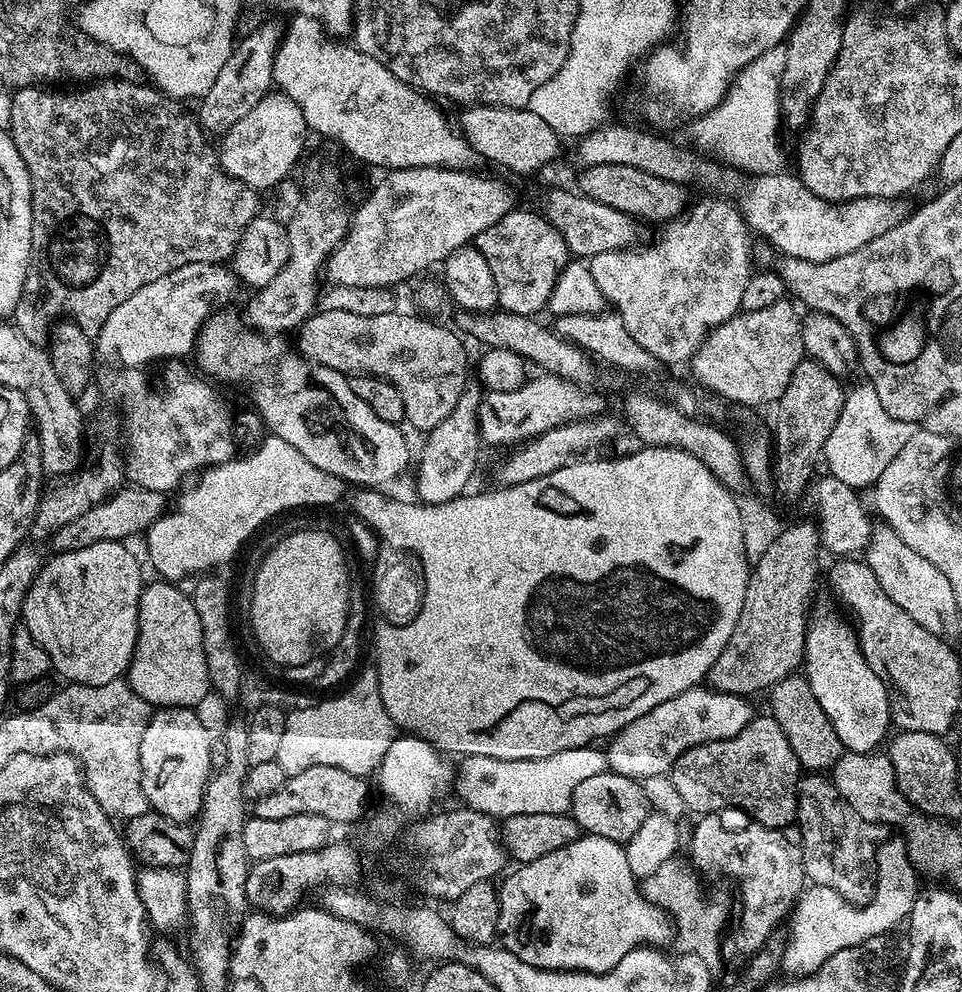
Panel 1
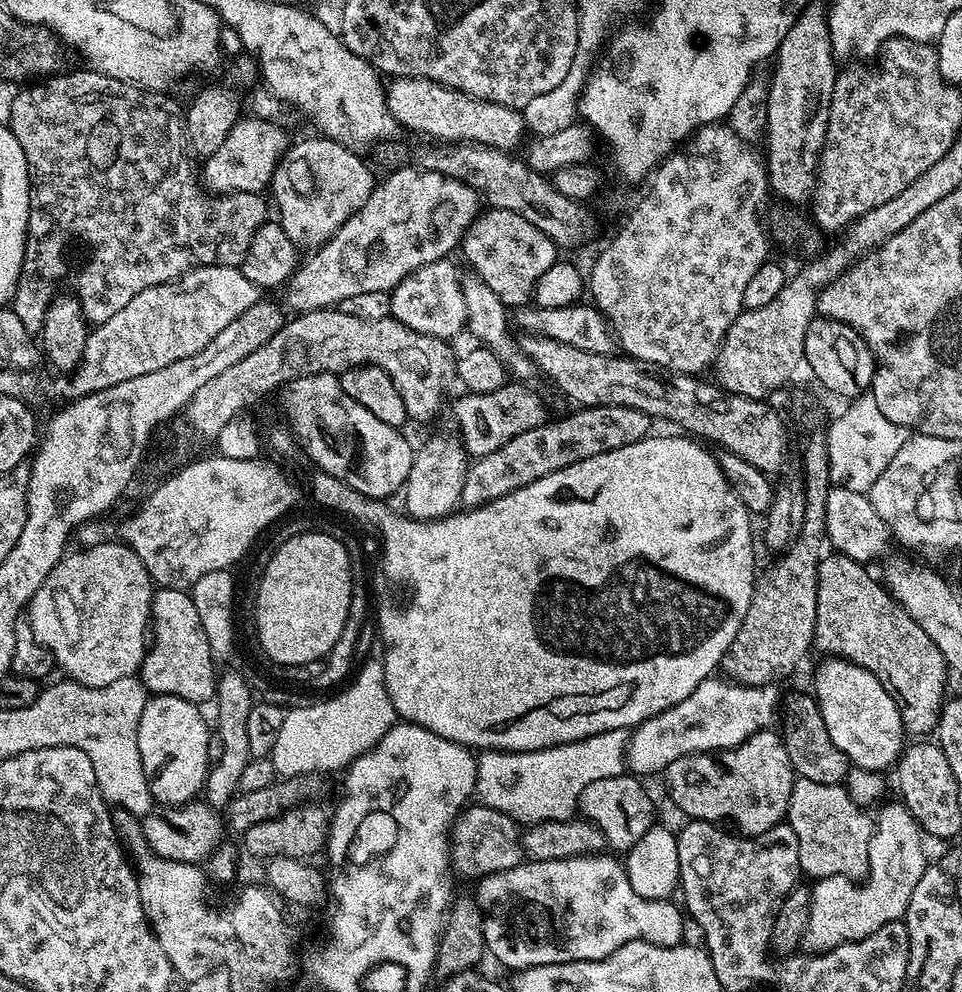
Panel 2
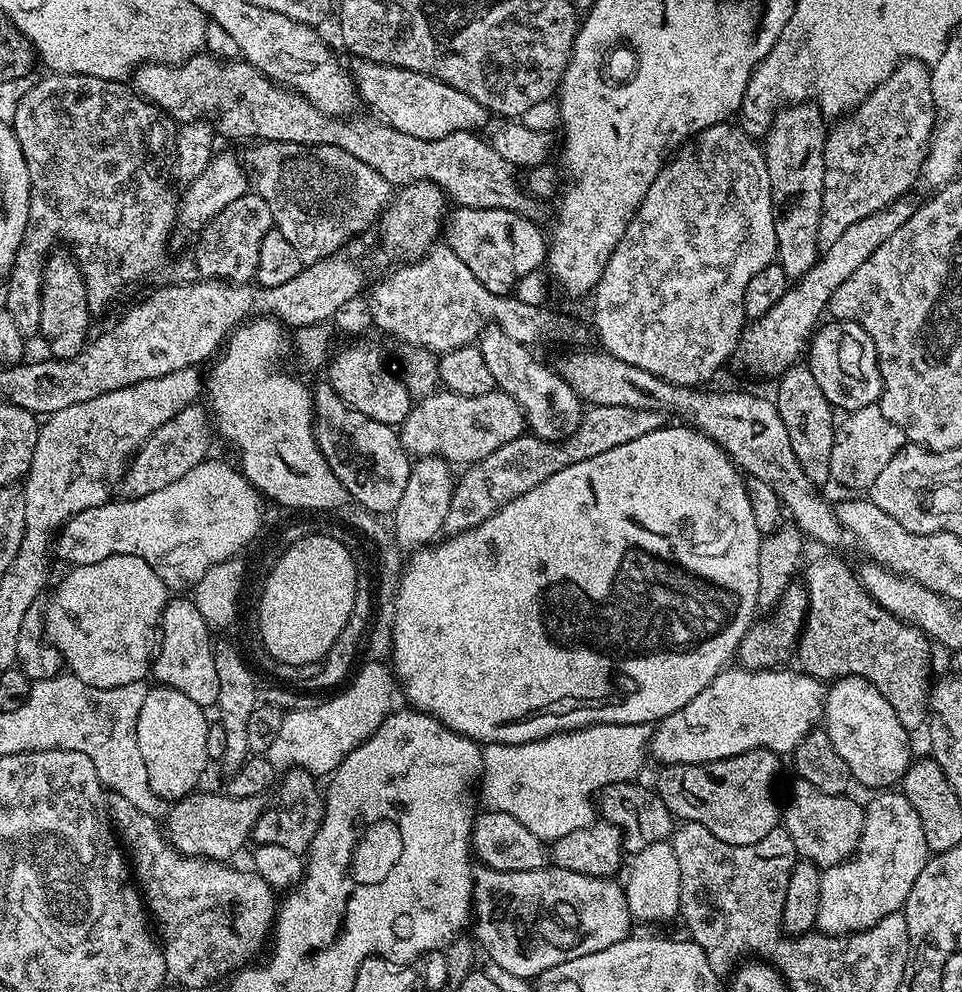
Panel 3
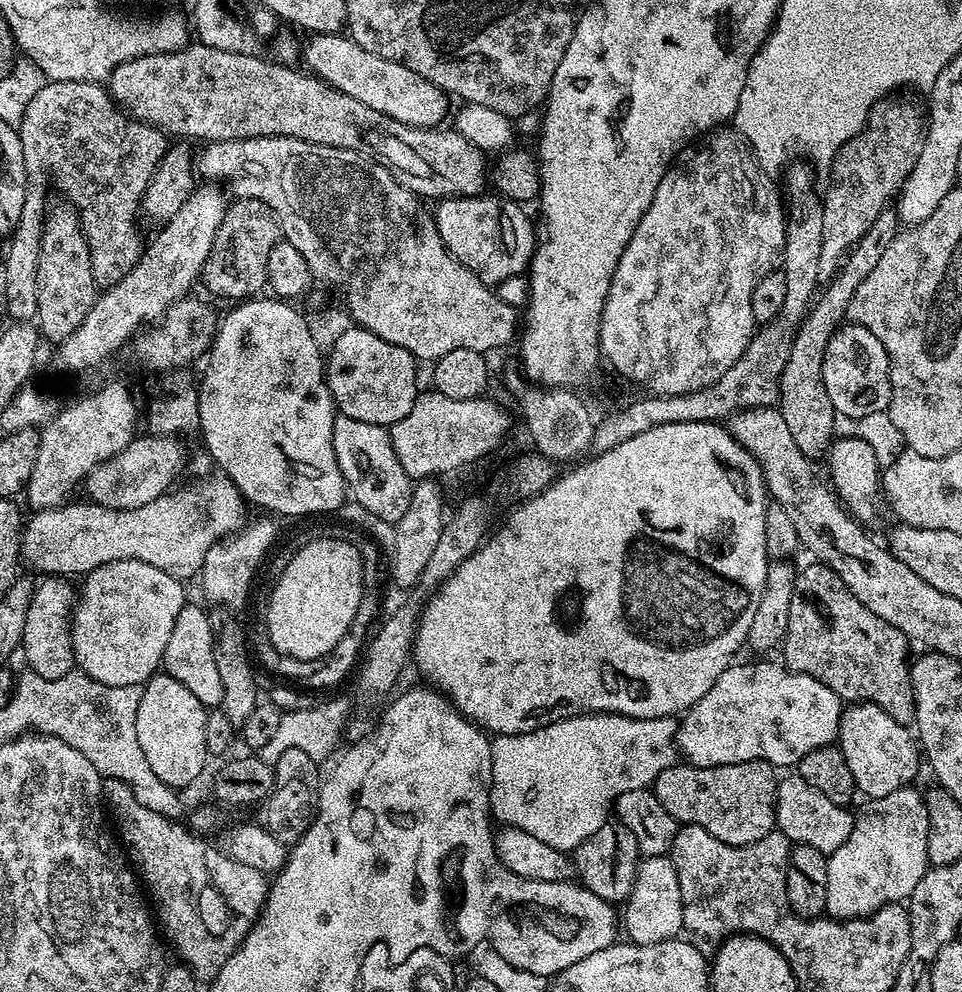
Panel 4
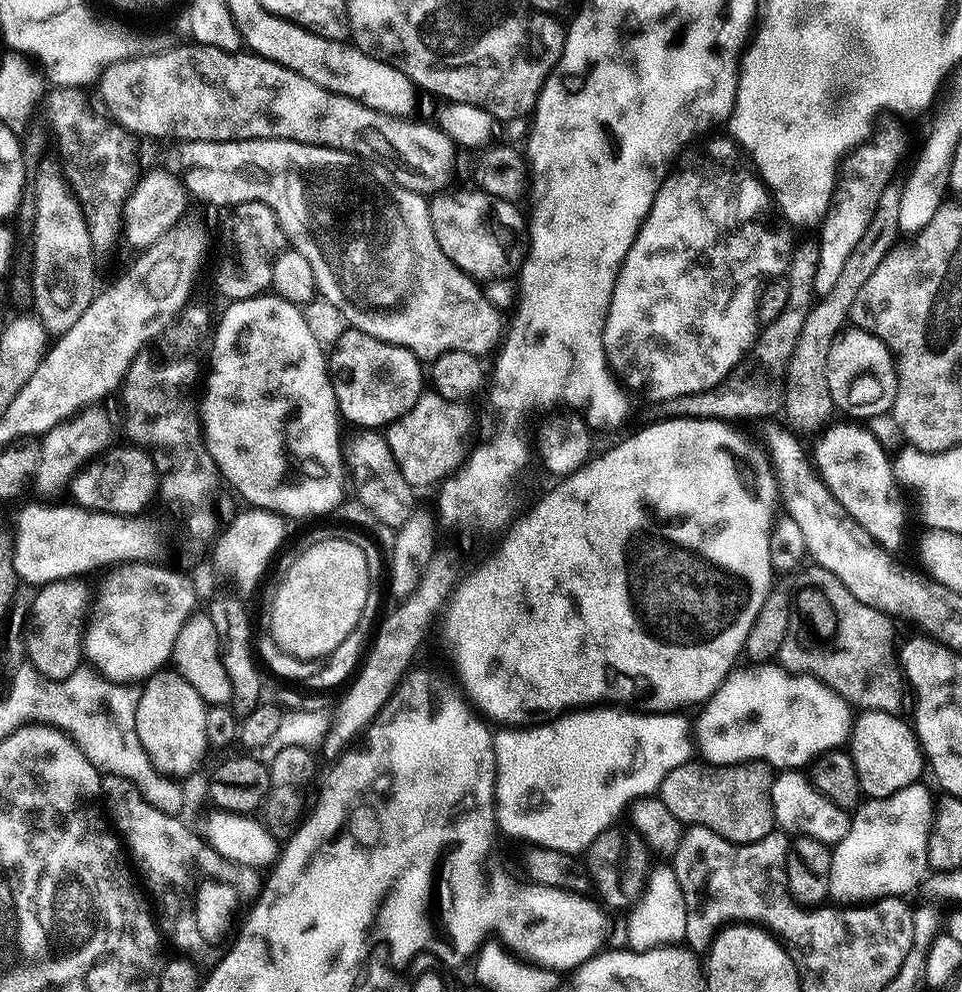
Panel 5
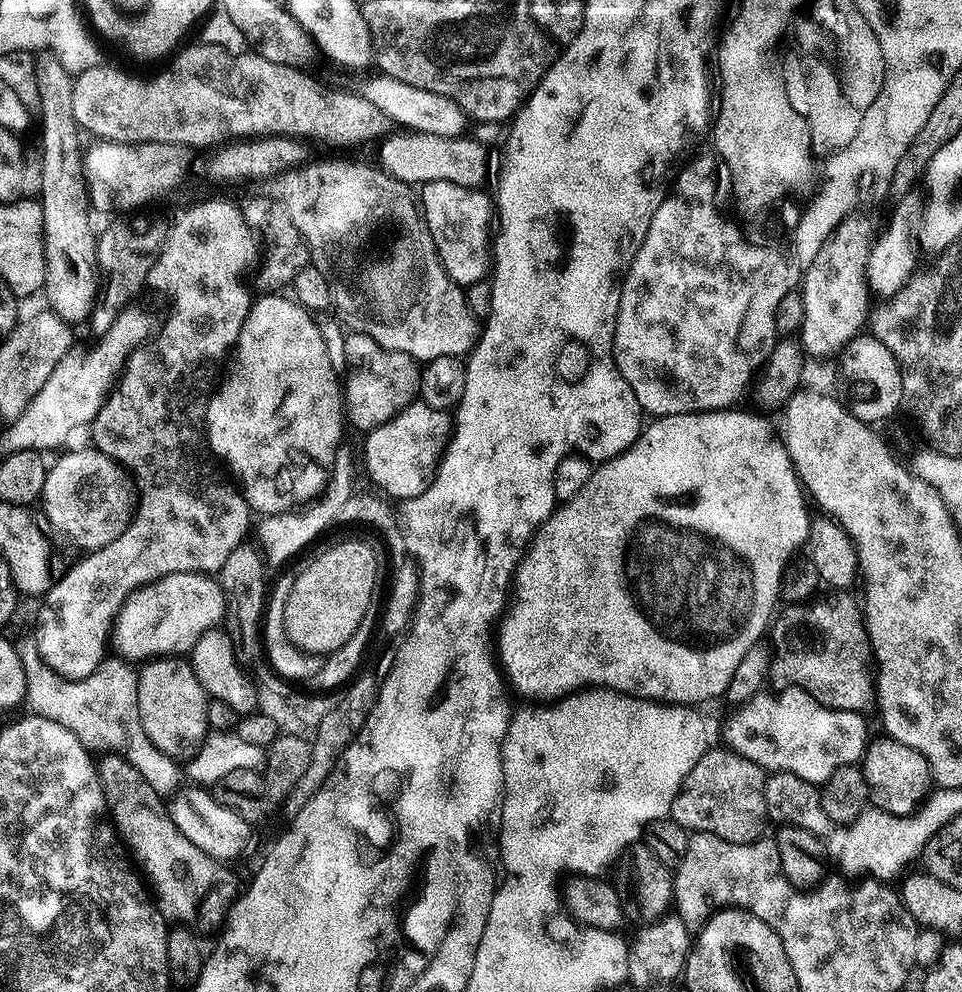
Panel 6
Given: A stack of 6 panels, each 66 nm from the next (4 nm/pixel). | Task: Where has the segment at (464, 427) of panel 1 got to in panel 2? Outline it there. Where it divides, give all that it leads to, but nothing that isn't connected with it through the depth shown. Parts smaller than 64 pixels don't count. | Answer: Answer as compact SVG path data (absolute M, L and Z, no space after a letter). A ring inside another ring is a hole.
M455 435L430 437L413 451L410 474L402 489L403 511L414 520L440 520L451 516L461 507L462 485L466 482L469 463L468 452Z

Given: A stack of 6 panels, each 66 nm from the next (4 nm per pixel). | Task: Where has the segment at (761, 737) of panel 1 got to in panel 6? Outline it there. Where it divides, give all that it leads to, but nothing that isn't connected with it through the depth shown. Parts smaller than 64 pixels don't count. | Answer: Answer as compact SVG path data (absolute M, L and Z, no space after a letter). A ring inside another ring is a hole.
M709 750L704 757L686 774L682 786L672 803L671 819L689 833L705 832L714 834L726 842L753 844L761 839L760 832L768 820L764 782L765 769L742 758L734 751Z

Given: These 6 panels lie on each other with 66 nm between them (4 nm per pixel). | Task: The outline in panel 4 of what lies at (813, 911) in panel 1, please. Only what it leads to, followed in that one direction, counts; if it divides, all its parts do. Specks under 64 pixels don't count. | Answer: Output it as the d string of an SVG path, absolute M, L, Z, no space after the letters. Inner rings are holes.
M915 787L899 788L894 790L894 794L886 794L886 798L874 798L865 803L865 808L855 813L852 822L852 833L850 838L846 838L846 842L842 842L842 846L838 846L838 850L834 850L828 856L828 869L826 870L826 912L829 917L835 918L841 922L846 920L858 920L866 916L871 916L882 906L887 904L898 904L907 901L912 895L914 886L918 886L918 882L925 876L929 870L928 851L926 850L926 838L928 837L928 806L923 795L920 796L915 792Z

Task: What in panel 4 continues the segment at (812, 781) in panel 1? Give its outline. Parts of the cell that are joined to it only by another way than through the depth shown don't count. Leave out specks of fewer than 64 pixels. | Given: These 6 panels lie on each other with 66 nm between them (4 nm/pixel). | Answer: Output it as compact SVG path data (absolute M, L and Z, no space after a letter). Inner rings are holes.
M792 774L776 786L776 828L793 845L814 846L814 850L830 854L846 842L852 833L853 813L843 804L830 802L826 794L818 794L810 782L800 775Z

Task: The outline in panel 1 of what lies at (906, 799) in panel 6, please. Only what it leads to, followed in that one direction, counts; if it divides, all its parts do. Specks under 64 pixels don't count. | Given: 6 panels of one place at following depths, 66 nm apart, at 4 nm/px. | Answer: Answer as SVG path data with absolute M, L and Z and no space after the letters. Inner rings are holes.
M832 608L811 613L802 672L810 682L810 690L814 690L814 698L818 698L822 710L826 710L826 718L830 718L830 726L834 726L834 734L838 734L845 749L849 752L874 752L889 735L892 705L888 688L882 678L870 670L862 654L855 627L845 620Z

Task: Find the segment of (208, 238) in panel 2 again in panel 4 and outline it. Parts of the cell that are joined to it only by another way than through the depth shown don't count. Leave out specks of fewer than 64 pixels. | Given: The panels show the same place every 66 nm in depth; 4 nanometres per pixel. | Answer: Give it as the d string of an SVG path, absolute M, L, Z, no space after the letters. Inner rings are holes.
M48 80L34 94L30 106L26 106L26 114L18 125L22 142L22 158L24 169L28 175L30 191L28 200L22 206L20 223L13 228L8 240L8 253L4 256L4 308L16 322L32 322L36 320L36 275L38 274L38 250L40 236L44 232L46 203L44 204L44 187L48 184L48 176L56 183L63 199L71 204L80 215L80 228L90 250L92 273L97 285L107 290L120 281L140 260L142 243L136 233L136 214L141 207L141 200L152 175L166 153L165 133L151 124L134 120L112 98L103 83L94 80ZM233 199L225 207L222 226L212 243L212 252L201 268L199 279L216 296L225 296L231 302L243 302L265 291L268 282L266 262L270 250L282 239L276 215L261 200Z

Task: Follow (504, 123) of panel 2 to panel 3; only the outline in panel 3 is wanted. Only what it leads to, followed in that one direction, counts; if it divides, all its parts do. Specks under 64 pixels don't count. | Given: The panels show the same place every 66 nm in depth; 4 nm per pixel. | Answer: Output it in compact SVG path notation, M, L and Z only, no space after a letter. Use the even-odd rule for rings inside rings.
M353 59L350 75L361 101L366 100L371 111L394 130L414 134L414 138L437 140L446 134L480 130L489 123L490 113L470 94L462 94L454 86L433 76L418 74L414 70L395 68L389 64L375 64L372 60Z

